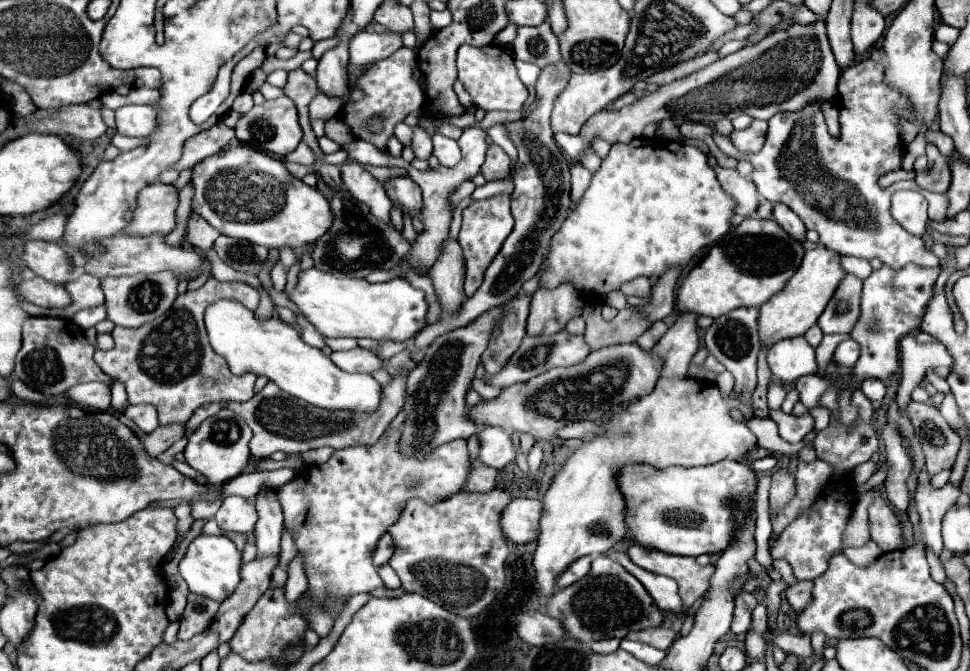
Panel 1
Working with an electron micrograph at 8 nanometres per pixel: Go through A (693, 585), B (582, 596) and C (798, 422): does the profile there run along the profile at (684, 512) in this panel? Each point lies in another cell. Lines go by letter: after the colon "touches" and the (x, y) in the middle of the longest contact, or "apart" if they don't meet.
A: touches (660, 550)
B: apart
C: apart

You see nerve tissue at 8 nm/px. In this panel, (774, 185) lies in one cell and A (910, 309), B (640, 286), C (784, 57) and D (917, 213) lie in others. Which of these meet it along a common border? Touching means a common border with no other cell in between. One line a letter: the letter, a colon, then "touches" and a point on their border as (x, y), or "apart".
A: touches (909, 264)
B: apart
C: touches (793, 110)
D: touches (895, 219)

